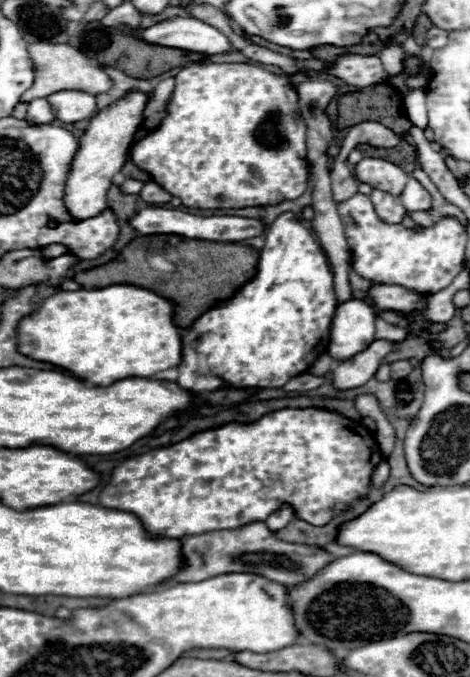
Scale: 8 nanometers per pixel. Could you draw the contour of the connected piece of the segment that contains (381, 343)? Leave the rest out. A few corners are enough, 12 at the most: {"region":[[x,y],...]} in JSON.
{"region":[[372,341],[334,367],[334,387],[354,389],[376,375],[392,351],[390,341]]}

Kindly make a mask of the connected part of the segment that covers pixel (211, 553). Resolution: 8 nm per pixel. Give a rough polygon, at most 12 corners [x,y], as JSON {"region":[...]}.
{"region":[[266,523],[186,535],[170,581],[256,573],[296,587],[336,557]]}

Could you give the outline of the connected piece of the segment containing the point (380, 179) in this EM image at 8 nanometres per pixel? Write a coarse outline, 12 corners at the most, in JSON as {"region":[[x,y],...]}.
{"region":[[372,157],[356,165],[358,181],[400,195],[408,175]]}

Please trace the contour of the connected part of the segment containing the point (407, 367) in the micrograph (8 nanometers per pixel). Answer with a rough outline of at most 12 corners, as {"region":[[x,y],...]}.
{"region":[[396,361],[392,367],[392,379],[404,379],[412,373],[410,361]]}

